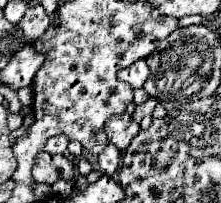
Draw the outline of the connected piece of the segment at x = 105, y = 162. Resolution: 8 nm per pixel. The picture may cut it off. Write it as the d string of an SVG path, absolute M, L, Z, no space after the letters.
M108 143L108 147L98 157L98 169L106 175L114 175L118 167L120 167L120 151L112 143Z

